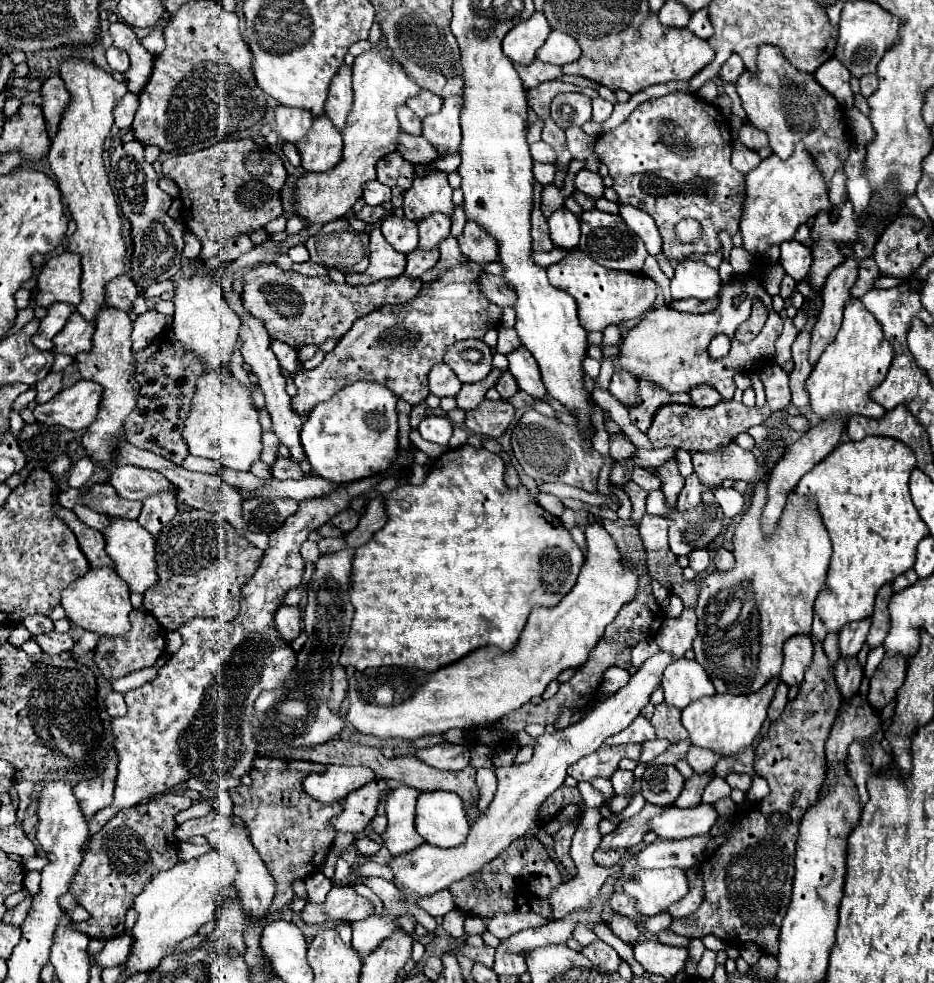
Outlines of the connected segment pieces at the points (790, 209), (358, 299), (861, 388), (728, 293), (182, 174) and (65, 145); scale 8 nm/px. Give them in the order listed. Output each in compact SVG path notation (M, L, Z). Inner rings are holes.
M802 143L794 145L794 153L788 159L770 155L746 175L746 203L740 219L744 249L748 253L764 253L774 243L792 241L802 223L816 217L818 211L830 211L830 207L828 185Z
M260 263L252 267L242 277L242 285L244 307L264 323L272 339L278 339L296 351L304 345L320 345L326 339L338 341L360 317L388 303L406 303L416 297L422 287L418 279L410 279L406 273L396 279L382 279L378 283L352 287L346 283L334 283L328 275L306 277L296 271L282 271L274 263Z
M850 297L844 307L844 321L836 339L820 355L816 367L806 381L806 389L810 393L810 407L818 413L820 419L826 419L828 415L838 411L842 411L844 415L864 415L876 419L882 417L884 407L870 399L870 389L886 377L892 357L894 349L884 337L882 325L860 303L860 299Z
M736 279L734 283L732 281L722 283L718 307L708 313L700 313L700 315L678 313L678 311L674 313L668 307L652 309L650 313L642 315L642 321L638 321L638 325L634 329L630 329L628 335L622 339L622 343L620 343L622 351L618 357L614 357L614 367L626 369L626 371L634 373L636 377L646 377L670 393L678 393L678 391L688 393L692 387L710 383L714 389L718 389L722 399L730 401L734 395L734 381L732 381L734 373L748 373L756 367L756 361L760 361L764 357L772 357L776 351L774 343L776 343L778 335L782 333L782 325L784 325L784 321L772 307L772 297L763 285L760 285L757 296L768 308L767 322L754 341L750 341L746 345L736 341L734 331L736 331L738 323L744 323L748 319L750 303L752 303L750 299L746 299L742 305L736 307L734 297L738 297L740 291L744 291L744 283L740 279ZM720 333L730 339L732 347L726 357L712 359L708 355L708 345Z
M252 139L220 141L220 143L212 145L210 149L168 157L162 161L162 173L180 187L182 221L184 221L184 227L200 239L200 243L202 243L200 257L204 261L210 257L216 257L220 253L224 239L244 235L252 229L260 229L268 221L282 215L280 189L286 183L286 167L272 149L260 147Z
M80 57L64 59L60 63L60 77L70 93L70 101L62 113L58 133L52 139L48 163L64 201L68 203L68 211L76 221L74 235L66 239L66 249L82 257L82 301L76 309L84 315L84 319L94 323L98 311L106 305L106 283L126 273L122 219L102 157L104 141L114 125L112 109L126 95L126 85L124 81L116 81L104 69Z

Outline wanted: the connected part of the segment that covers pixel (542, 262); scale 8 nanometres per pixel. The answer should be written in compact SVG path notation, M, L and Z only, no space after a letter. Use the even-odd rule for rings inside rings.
M554 248L550 252L533 252L532 260L539 266L548 268L548 266L563 259L566 253L568 253L567 250L560 248Z

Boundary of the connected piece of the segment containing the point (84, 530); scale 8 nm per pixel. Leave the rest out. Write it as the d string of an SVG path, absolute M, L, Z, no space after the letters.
M56 503L56 509L54 509L54 511L56 511L58 517L64 519L64 521L68 523L68 527L74 531L74 535L76 535L76 539L78 539L78 543L80 543L80 549L82 549L82 553L86 555L86 559L88 559L88 563L90 563L92 569L98 569L98 567L114 567L114 561L112 561L112 559L106 555L106 551L104 551L104 535L102 535L100 531L94 531L94 529L86 527L86 525L76 517L74 511L64 509L64 507L60 507L58 503Z

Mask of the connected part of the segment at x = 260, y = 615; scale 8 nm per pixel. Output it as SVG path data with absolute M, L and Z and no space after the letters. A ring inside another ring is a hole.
M378 475L350 485L342 485L342 491L336 491L326 499L310 499L306 503L300 503L298 511L290 515L290 519L286 519L286 523L278 531L268 535L270 541L268 541L268 549L264 551L262 563L254 573L254 577L250 579L250 583L242 587L240 615L232 623L226 623L222 629L218 627L218 623L214 623L214 619L192 619L192 623L186 623L180 629L180 635L184 639L182 647L170 657L168 665L164 665L158 671L158 677L138 689L124 693L128 713L124 717L112 719L114 745L120 753L114 801L112 805L94 813L88 819L88 841L118 811L134 807L152 795L162 795L174 785L186 783L188 779L200 779L202 783L210 783L214 779L224 779L224 777L240 779L250 771L252 759L256 755L256 741L252 737L252 727L250 727L250 717L254 715L254 701L258 699L260 691L276 689L284 681L286 673L290 673L292 667L296 665L296 653L274 627L274 613L282 605L288 589L296 587L302 581L304 559L300 557L300 545L308 539L310 531L316 531L318 527L328 523L336 513L348 509L350 499L366 491L372 491L374 485L384 477L386 475Z

